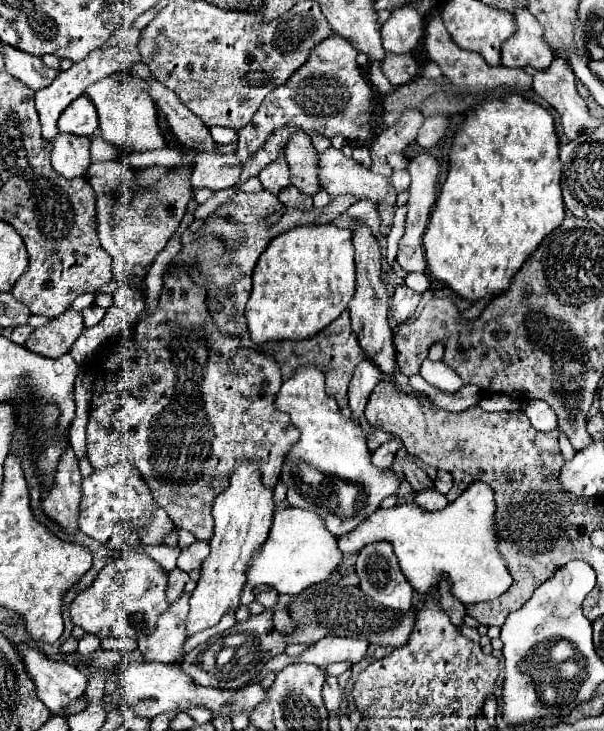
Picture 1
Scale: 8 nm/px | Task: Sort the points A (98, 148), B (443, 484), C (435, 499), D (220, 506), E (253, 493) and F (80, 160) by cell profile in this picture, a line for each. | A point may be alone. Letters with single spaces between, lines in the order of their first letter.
A
B
C
D E
F

